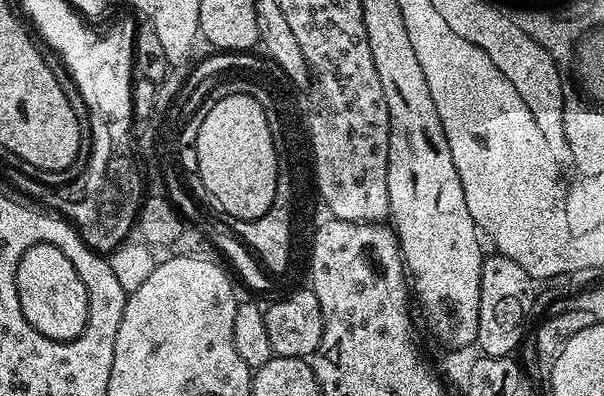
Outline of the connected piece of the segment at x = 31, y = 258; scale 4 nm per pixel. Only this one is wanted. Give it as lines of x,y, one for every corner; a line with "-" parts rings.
45,240
31,242
29,246
23,248
19,254
19,290
21,290
21,300
23,308
29,316
29,320
37,326
37,332
45,332
55,338
55,342
71,342
71,338
79,336
79,330
87,330
83,327
83,320
89,320
85,316
85,290
81,286
81,272
75,266
75,260
65,254
65,250
59,244
49,244
45,246

